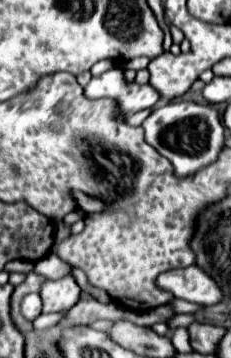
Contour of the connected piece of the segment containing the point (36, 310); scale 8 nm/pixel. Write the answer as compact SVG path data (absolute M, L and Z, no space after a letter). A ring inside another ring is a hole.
M29 294L25 296L23 304L21 304L21 312L27 320L35 320L41 314L41 296L39 294Z

